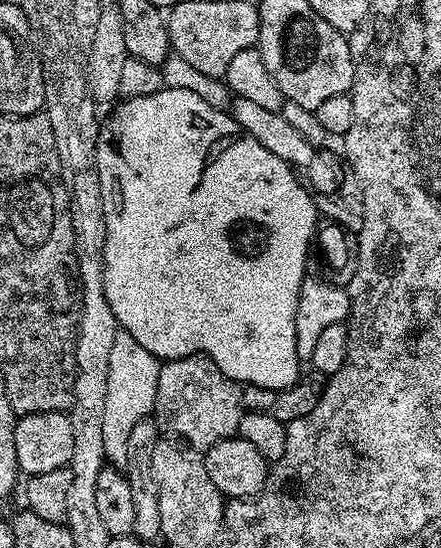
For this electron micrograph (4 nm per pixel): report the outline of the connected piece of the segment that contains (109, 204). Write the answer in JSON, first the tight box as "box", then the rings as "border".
{"box":[97,88,319,390],"border":[[[163,88],[154,94],[125,98],[116,103],[117,111],[101,122],[101,131],[97,137],[97,171],[99,172],[99,188],[103,192],[103,212],[105,213],[105,223],[107,224],[107,240],[105,241],[105,291],[107,292],[107,304],[111,304],[111,312],[115,312],[115,320],[120,329],[131,332],[147,352],[151,352],[158,360],[168,360],[170,358],[186,358],[192,354],[203,354],[210,358],[215,365],[225,373],[232,382],[247,386],[258,386],[259,388],[271,388],[272,390],[285,390],[288,386],[297,383],[297,379],[303,373],[303,359],[297,354],[295,348],[295,308],[299,304],[299,288],[301,282],[307,276],[305,270],[305,257],[311,254],[311,243],[315,238],[315,231],[319,225],[319,215],[317,205],[313,202],[313,197],[305,190],[300,177],[295,173],[294,167],[289,163],[279,160],[279,156],[274,156],[272,152],[267,152],[255,136],[251,136],[232,116],[232,113],[224,109],[207,104],[203,96],[195,96],[195,92],[187,92],[187,88]]]}

